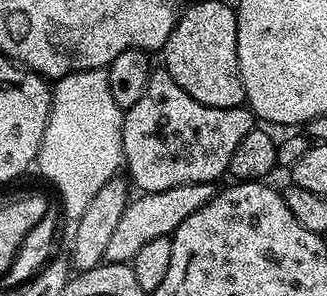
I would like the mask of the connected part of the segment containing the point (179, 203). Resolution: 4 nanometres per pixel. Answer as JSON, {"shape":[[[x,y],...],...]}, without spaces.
{"shape":[[[212,183],[184,184],[183,186],[175,186],[171,190],[159,190],[158,192],[147,192],[138,195],[138,200],[130,199],[123,210],[122,217],[119,218],[119,224],[112,231],[111,238],[108,239],[104,259],[110,264],[124,264],[132,261],[133,256],[139,254],[139,250],[143,250],[143,246],[147,246],[147,242],[151,242],[151,238],[172,237],[173,231],[186,218],[191,218],[191,214],[195,214],[195,210],[207,206],[207,202],[211,202],[213,195],[215,195],[215,188]]]}

